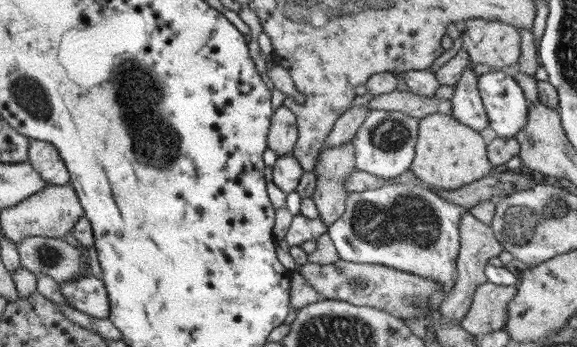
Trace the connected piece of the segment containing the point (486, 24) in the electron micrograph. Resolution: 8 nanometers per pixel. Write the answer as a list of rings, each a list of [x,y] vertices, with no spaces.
[[[473,18],[463,21],[462,48],[469,54],[471,63],[478,66],[491,66],[492,69],[511,71],[521,57],[520,31],[508,23]]]

